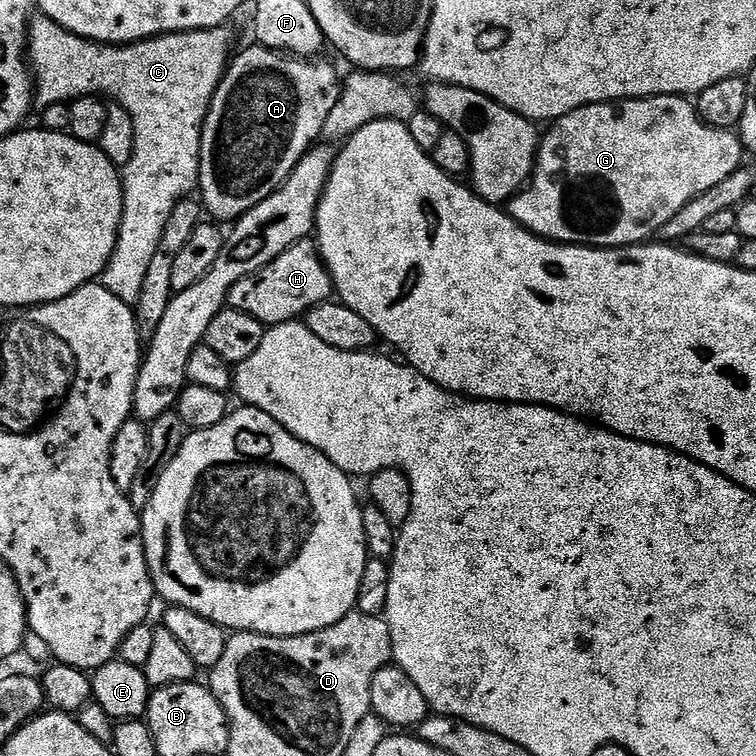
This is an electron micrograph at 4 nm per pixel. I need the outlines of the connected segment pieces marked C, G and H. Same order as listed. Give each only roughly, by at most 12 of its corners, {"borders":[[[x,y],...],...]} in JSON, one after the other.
{"borders":[[[28,21],[41,109],[99,96],[134,122],[102,273],[135,305],[228,70],[227,27],[99,44]],[[683,96],[591,104],[540,137],[517,223],[651,241],[741,168]],[[311,239],[230,290],[227,307],[271,326],[334,289]]]}

